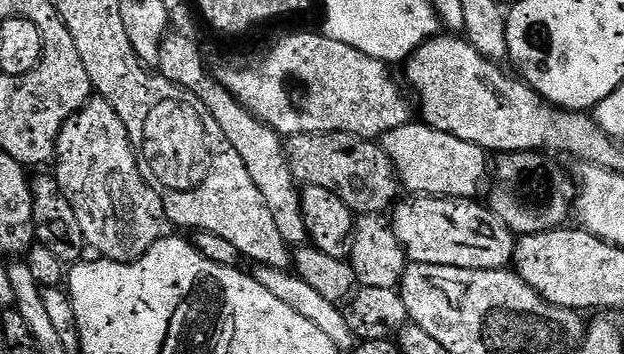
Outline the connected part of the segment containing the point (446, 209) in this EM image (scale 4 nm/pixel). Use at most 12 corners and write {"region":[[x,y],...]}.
{"region":[[412,195],[389,223],[413,264],[506,269],[516,235],[475,198]]}

